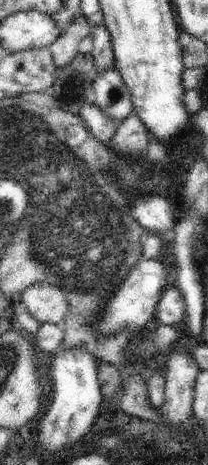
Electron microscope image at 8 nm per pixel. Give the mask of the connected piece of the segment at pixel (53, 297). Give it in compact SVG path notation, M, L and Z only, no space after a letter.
M47 282L30 285L21 292L19 300L41 324L49 322L62 325L70 307L67 293Z

